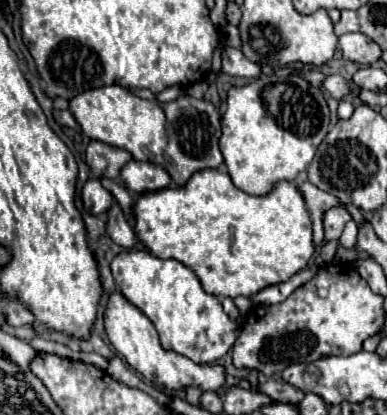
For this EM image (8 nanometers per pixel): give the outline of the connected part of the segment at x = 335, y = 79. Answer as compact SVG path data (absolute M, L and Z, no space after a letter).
M328 76L326 80L324 80L324 86L322 86L322 90L326 90L332 98L336 98L336 100L340 100L340 96L344 96L350 88L348 88L348 84L340 78L340 76Z

